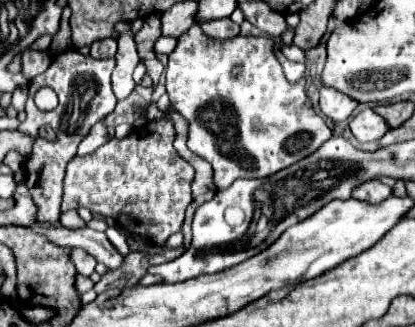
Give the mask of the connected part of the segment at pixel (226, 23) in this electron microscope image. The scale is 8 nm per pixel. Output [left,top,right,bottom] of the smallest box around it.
[195,17,241,39]

